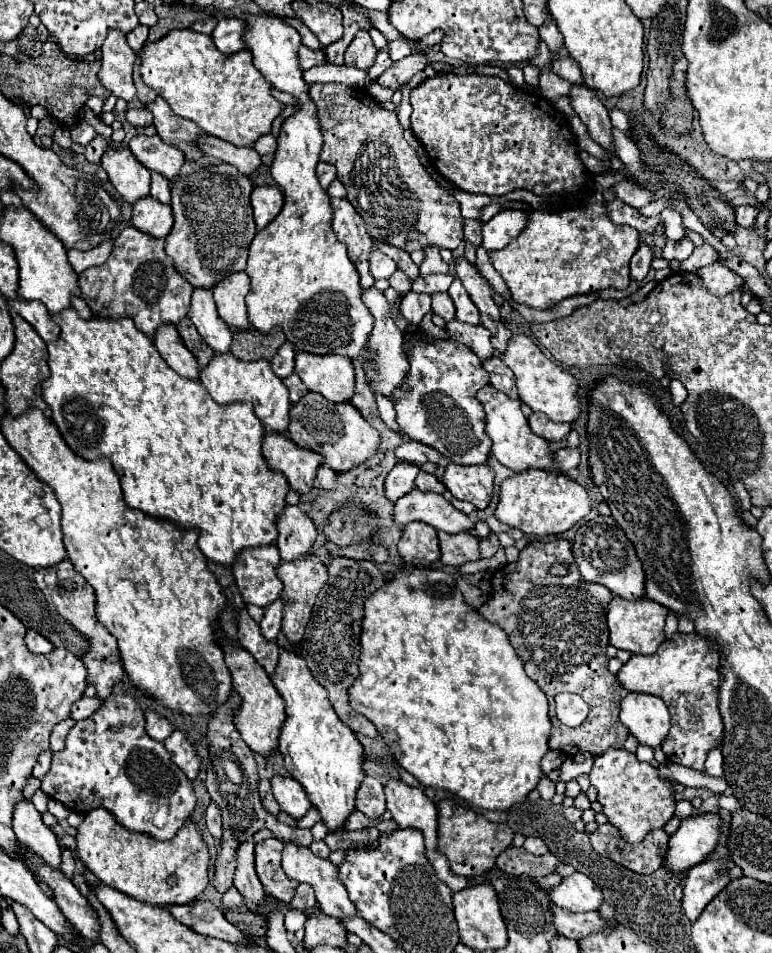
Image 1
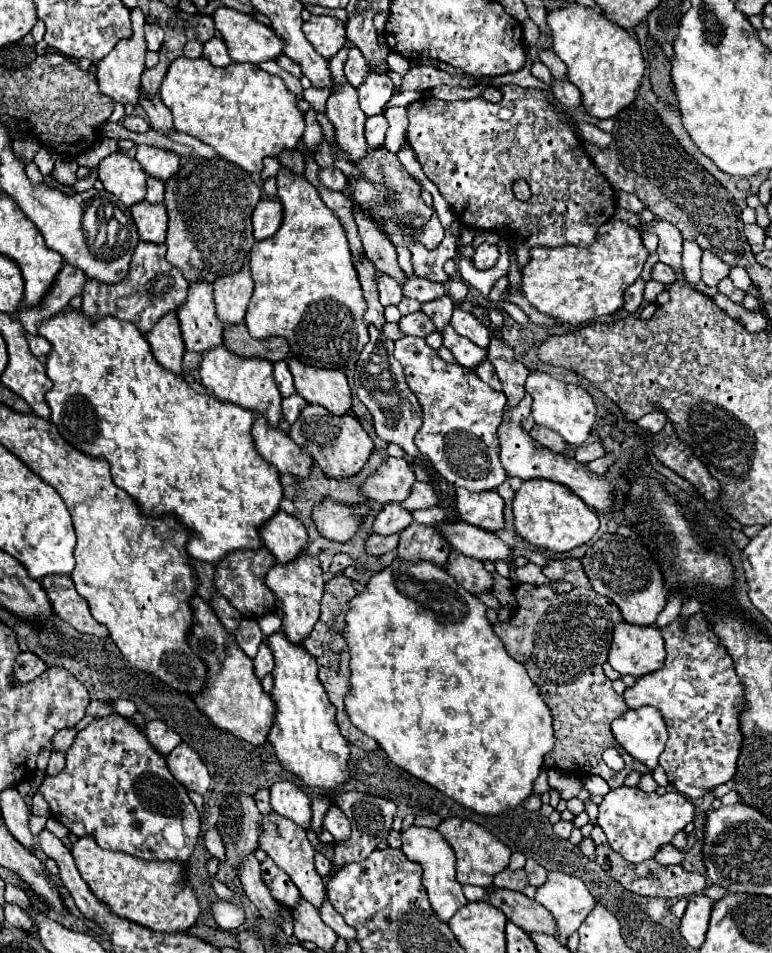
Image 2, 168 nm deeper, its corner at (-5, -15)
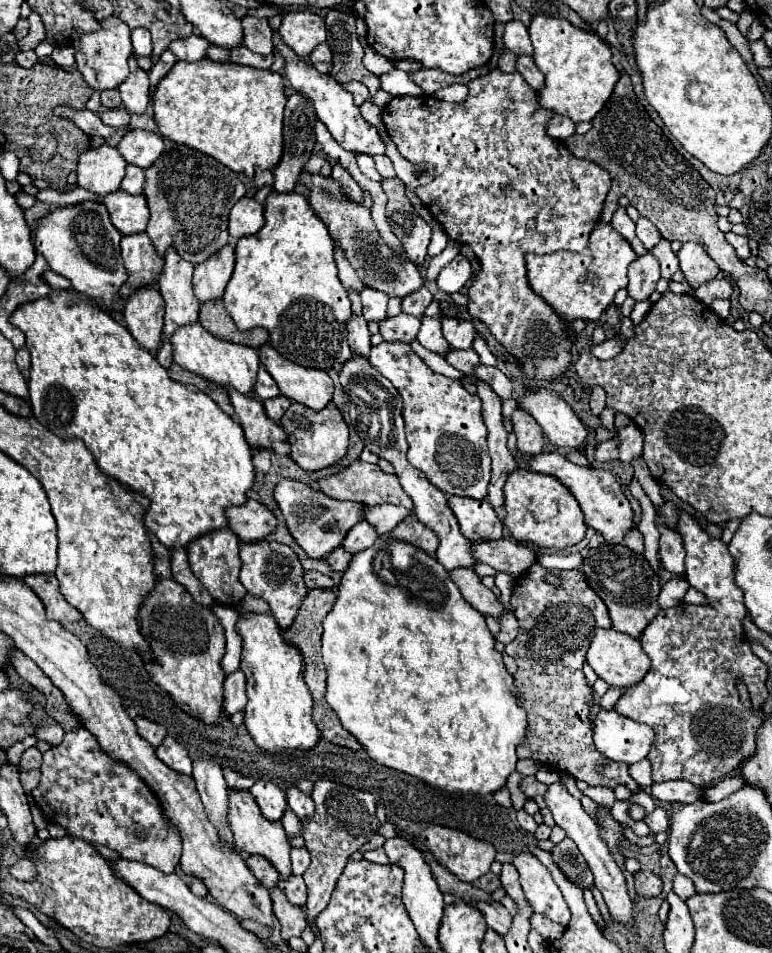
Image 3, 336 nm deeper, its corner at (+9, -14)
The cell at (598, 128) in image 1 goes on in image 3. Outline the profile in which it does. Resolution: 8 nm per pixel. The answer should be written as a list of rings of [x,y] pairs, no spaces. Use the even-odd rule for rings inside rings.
[[[517,56],[517,72],[527,80],[527,84],[533,90],[541,90],[543,76],[541,76],[541,70],[535,66],[531,56]]]

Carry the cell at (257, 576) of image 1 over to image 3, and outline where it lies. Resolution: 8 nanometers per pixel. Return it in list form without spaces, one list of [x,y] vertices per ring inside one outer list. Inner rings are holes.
[[[211,530],[209,534],[203,534],[201,538],[195,538],[187,546],[189,566],[191,572],[197,576],[197,580],[209,590],[209,594],[225,606],[237,606],[247,590],[239,582],[239,538],[231,530]]]

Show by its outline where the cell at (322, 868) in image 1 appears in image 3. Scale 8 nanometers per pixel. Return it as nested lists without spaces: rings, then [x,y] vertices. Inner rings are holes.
[[[229,788],[229,814],[227,814],[229,828],[233,832],[233,842],[237,850],[245,850],[249,854],[259,854],[265,856],[273,866],[279,870],[281,876],[291,876],[291,860],[289,860],[289,850],[291,844],[287,840],[287,834],[281,826],[281,822],[269,822],[263,818],[255,798],[247,790],[235,790]]]

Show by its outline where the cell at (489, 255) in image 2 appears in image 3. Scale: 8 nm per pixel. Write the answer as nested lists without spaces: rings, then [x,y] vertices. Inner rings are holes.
[[[457,256],[455,260],[451,260],[441,272],[439,272],[439,276],[437,276],[437,286],[439,286],[439,290],[443,290],[443,292],[447,292],[447,294],[453,294],[453,292],[459,292],[463,286],[465,286],[465,282],[471,278],[471,264],[469,264],[469,260],[465,258],[465,256]]]

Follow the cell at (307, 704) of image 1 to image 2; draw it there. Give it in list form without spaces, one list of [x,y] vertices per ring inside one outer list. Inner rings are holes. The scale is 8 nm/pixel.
[[[275,633],[267,639],[273,657],[275,669],[273,679],[275,687],[271,697],[277,705],[275,723],[269,731],[269,743],[275,747],[279,763],[291,771],[305,787],[317,787],[327,797],[335,797],[337,787],[347,783],[349,777],[349,743],[341,735],[335,721],[335,707],[327,699],[327,691],[317,679],[315,659],[299,645],[287,641],[283,633]]]

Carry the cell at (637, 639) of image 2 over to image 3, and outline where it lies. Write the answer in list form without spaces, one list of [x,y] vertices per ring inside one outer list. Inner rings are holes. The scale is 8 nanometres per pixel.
[[[597,630],[591,646],[587,650],[587,664],[595,670],[595,674],[605,680],[609,686],[619,686],[619,688],[629,688],[643,680],[643,676],[649,670],[649,656],[643,652],[639,640],[629,638],[627,634],[619,634],[617,630]]]

